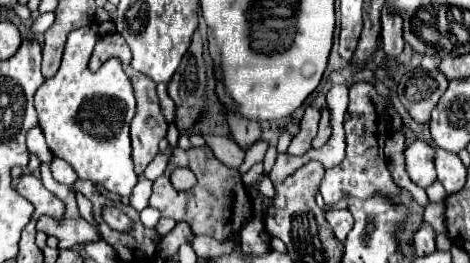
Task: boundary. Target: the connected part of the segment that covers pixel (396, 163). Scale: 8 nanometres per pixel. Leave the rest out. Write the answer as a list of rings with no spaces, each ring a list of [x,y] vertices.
[[[397,129],[389,135],[387,143],[385,143],[385,155],[387,155],[387,167],[393,175],[393,181],[397,183],[399,189],[405,189],[411,193],[411,197],[421,205],[425,207],[427,205],[427,193],[425,189],[417,187],[409,175],[407,175],[407,169],[405,169],[405,129]]]

